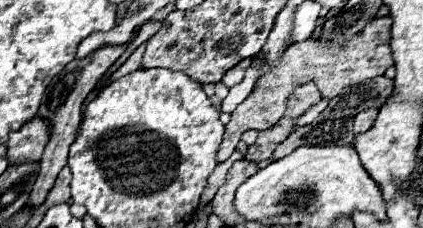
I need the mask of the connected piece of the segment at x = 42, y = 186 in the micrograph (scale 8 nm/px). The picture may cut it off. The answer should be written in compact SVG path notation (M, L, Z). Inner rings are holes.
M105 46L105 48L99 48L93 54L89 54L87 58L69 62L65 66L65 70L59 72L51 80L51 86L47 86L47 90L43 94L43 100L41 100L41 106L39 106L39 114L51 124L51 138L49 138L49 142L45 146L45 152L43 152L43 158L39 162L39 178L35 180L35 184L31 188L29 202L27 202L25 208L37 210L45 202L45 198L47 198L47 194L49 194L49 190L51 190L57 174L59 174L59 170L67 164L69 146L73 144L73 140L75 140L73 134L77 130L77 124L81 122L81 104L83 104L85 96L95 88L95 84L99 82L99 78L109 70L109 66L123 52L125 52L125 46Z

